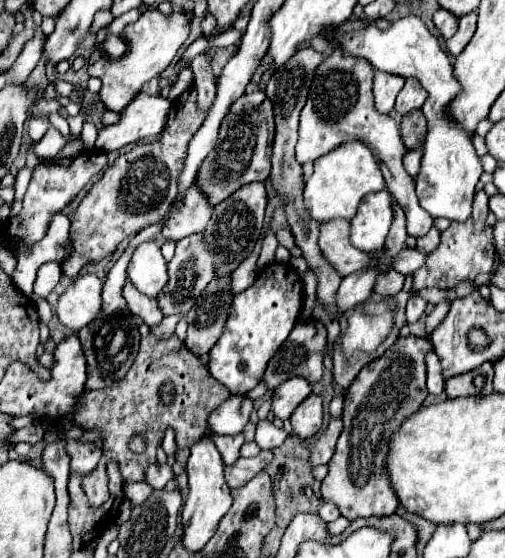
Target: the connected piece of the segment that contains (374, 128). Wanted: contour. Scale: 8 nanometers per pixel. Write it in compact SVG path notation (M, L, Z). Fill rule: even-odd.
M333 50L333 54L329 54L317 66L307 102L301 110L297 160L301 164L315 162L319 156L331 152L343 142L361 140L373 150L375 158L381 164L381 172L387 182L389 194L397 198L397 202L407 214L407 234L413 238L421 238L431 230L433 218L427 216L427 212L423 212L423 208L419 206L415 194L415 182L403 168L401 156L405 154L405 146L401 142L401 132L397 122L387 114L379 114L373 106L373 74L375 68L367 60L345 58L337 50Z

